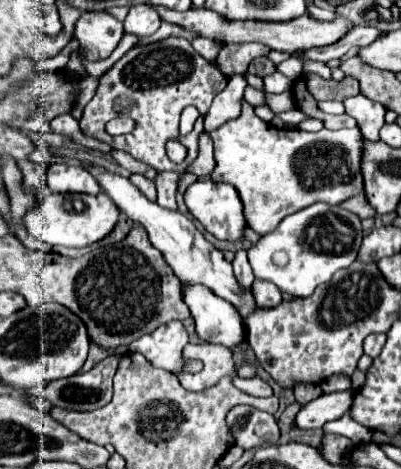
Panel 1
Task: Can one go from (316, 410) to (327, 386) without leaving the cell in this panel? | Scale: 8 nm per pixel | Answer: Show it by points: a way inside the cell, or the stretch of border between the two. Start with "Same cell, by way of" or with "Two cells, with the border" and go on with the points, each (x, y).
Two cells, with the border (323, 394), (332, 394), (332, 392), (345, 392), (348, 390), (353, 391)

